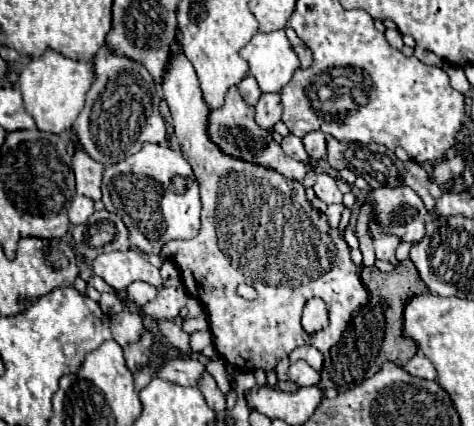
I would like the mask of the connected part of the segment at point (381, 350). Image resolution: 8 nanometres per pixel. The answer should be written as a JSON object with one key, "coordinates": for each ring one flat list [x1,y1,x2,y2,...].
{"coordinates":[[402,261,400,267,396,267,392,273,382,273,376,267,364,267,362,283,368,289,368,303,358,311,350,329,342,335,340,343,332,349,332,365,336,371,334,381,338,387,340,385,354,387,354,385,362,383,364,379,372,377,382,367,384,361,392,361,402,367,418,351,416,341,410,337,404,337,404,333,402,333,404,307,406,307,408,299,428,291,424,287,424,281,420,279,414,263]]}

